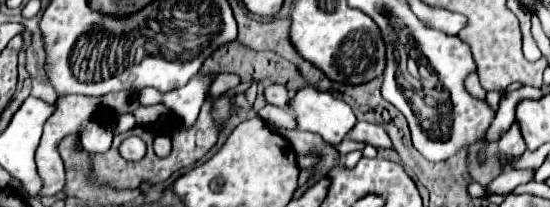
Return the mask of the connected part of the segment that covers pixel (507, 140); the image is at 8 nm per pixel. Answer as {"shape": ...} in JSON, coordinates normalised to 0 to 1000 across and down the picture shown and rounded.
{"shape":[[[935,599],[935,609],[924,628],[924,647],[916,647],[916,657],[909,667],[909,686],[905,686],[909,812],[913,812],[913,821],[920,812],[920,754],[938,763],[938,754],[953,744],[953,725],[956,725],[956,696],[953,696],[953,676],[949,676],[949,647],[942,638],[942,599]]]}

